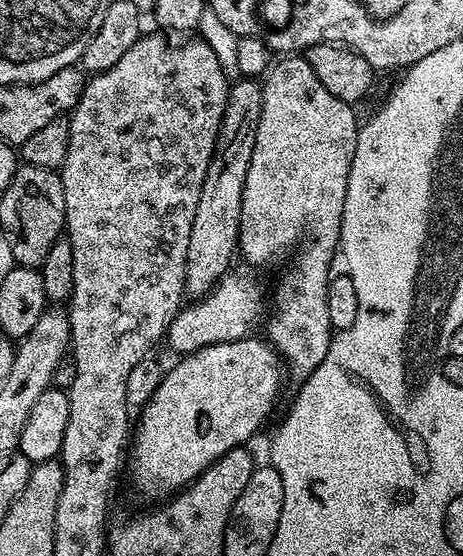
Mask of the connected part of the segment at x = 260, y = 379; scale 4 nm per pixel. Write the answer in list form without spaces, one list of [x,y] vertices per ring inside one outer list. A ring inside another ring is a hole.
[[[246,337],[236,339],[235,341],[223,341],[215,345],[207,345],[198,351],[192,351],[190,355],[178,358],[177,364],[173,368],[166,370],[161,377],[159,389],[155,389],[155,393],[151,397],[151,401],[147,401],[145,407],[140,408],[139,415],[141,420],[136,420],[135,430],[131,435],[131,446],[127,451],[127,471],[129,467],[129,475],[133,478],[133,483],[137,486],[137,491],[141,495],[146,495],[149,499],[157,499],[153,501],[161,501],[166,497],[172,496],[183,487],[189,486],[193,480],[199,478],[203,472],[211,466],[219,457],[223,457],[223,453],[227,453],[236,447],[245,447],[248,439],[264,425],[269,419],[269,414],[273,411],[273,406],[277,403],[277,394],[281,391],[281,375],[283,379],[283,360],[272,346],[264,338]]]

